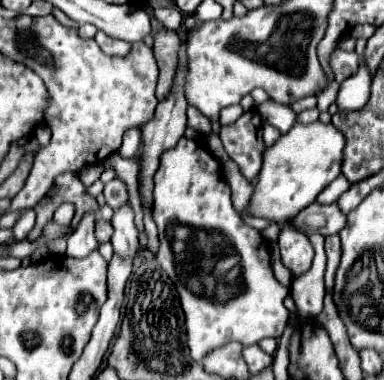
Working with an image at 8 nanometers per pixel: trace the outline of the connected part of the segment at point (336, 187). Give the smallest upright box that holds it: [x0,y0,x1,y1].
[318,175,352,205]

